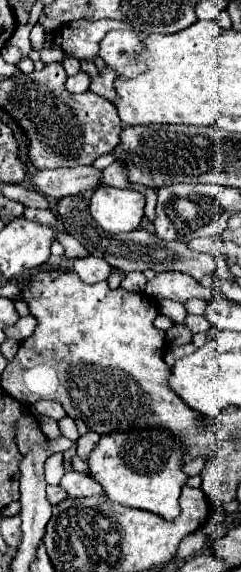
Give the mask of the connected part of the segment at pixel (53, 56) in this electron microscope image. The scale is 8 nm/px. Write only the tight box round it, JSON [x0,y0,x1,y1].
[40,48,63,64]

